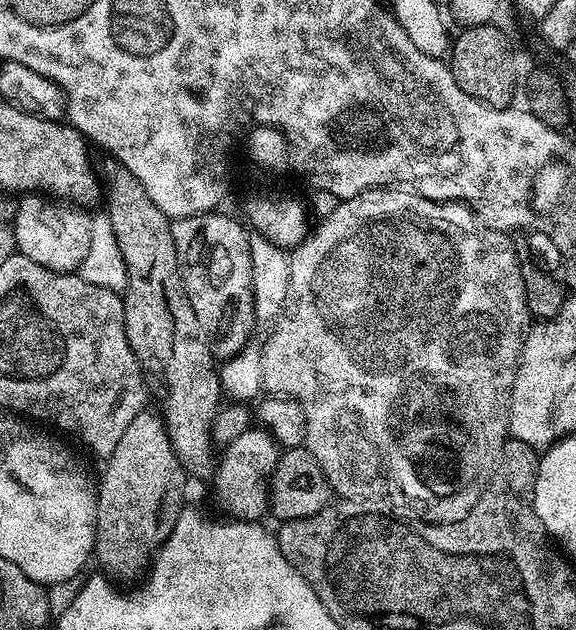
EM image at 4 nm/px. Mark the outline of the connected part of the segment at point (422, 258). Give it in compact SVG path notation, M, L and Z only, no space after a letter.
M372 187L369 190L363 190L361 193L355 194L351 198L342 199L337 208L329 216L320 219L316 223L318 225L317 228L315 229L314 227L308 233L307 237L300 241L288 253L286 258L287 282L283 282L283 290L281 292L273 292L269 296L262 294L259 291L259 270L253 270L252 287L254 288L255 326L252 330L251 339L246 343L243 350L240 351L239 358L245 362L255 362L253 373L257 376L260 391L266 392L271 396L292 398L295 402L298 402L303 410L305 424L307 425L305 449L315 457L317 464L321 468L321 472L327 478L327 483L331 485L332 491L340 499L376 498L379 500L387 500L400 498L404 502L402 505L408 511L414 512L420 518L426 518L429 522L456 522L466 516L469 508L473 508L473 504L477 504L477 500L481 496L485 484L491 479L491 473L495 470L495 462L499 458L503 443L509 437L509 431L507 429L507 409L509 408L509 400L511 399L511 388L515 379L517 359L523 347L523 337L528 332L529 323L532 321L533 315L527 306L524 280L521 276L521 268L519 267L520 255L518 252L515 252L515 246L510 240L512 237L508 233L501 230L481 228L474 213L466 205L456 204L451 200L437 202L435 199L427 198L416 191L412 190L412 192L409 192L407 190L410 189L400 187Z

